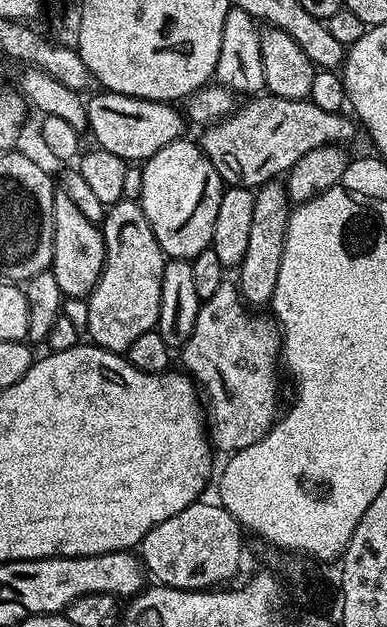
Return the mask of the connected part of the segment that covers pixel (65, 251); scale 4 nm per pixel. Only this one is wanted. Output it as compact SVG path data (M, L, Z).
M61 189L55 190L54 208L54 252L49 270L54 272L56 282L60 284L63 296L71 299L86 299L90 290L96 285L96 281L102 272L106 246L102 240L102 228L99 224L88 221L80 209L76 209L72 197Z

